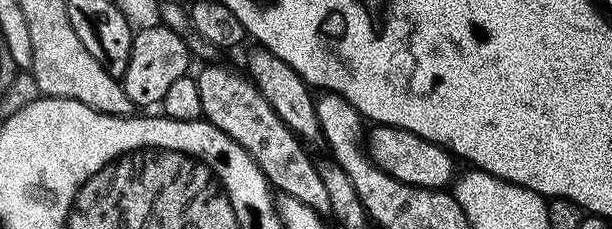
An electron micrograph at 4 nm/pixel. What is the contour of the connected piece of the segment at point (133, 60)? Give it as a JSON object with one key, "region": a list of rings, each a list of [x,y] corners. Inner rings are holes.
{"region":[[[158,25],[151,29],[143,29],[133,36],[131,45],[131,57],[127,65],[127,73],[123,80],[123,86],[127,97],[131,97],[134,108],[156,108],[167,97],[167,89],[171,89],[174,81],[186,78],[191,62],[189,45],[184,34],[173,31],[164,25]]]}

